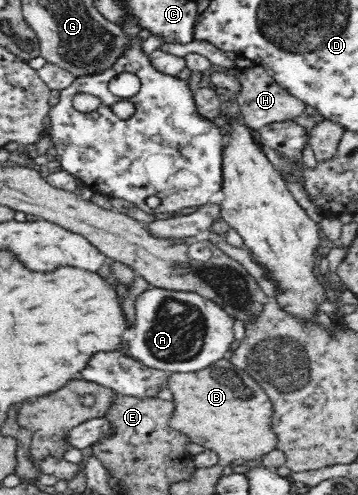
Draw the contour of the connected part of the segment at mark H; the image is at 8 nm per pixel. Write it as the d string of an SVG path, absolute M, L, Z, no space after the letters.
M254 65L246 68L236 68L234 73L240 84L236 92L236 101L241 110L244 123L257 132L258 128L270 122L283 122L293 120L304 112L305 104L302 100L289 94L274 78L267 74L267 71L260 66Z

